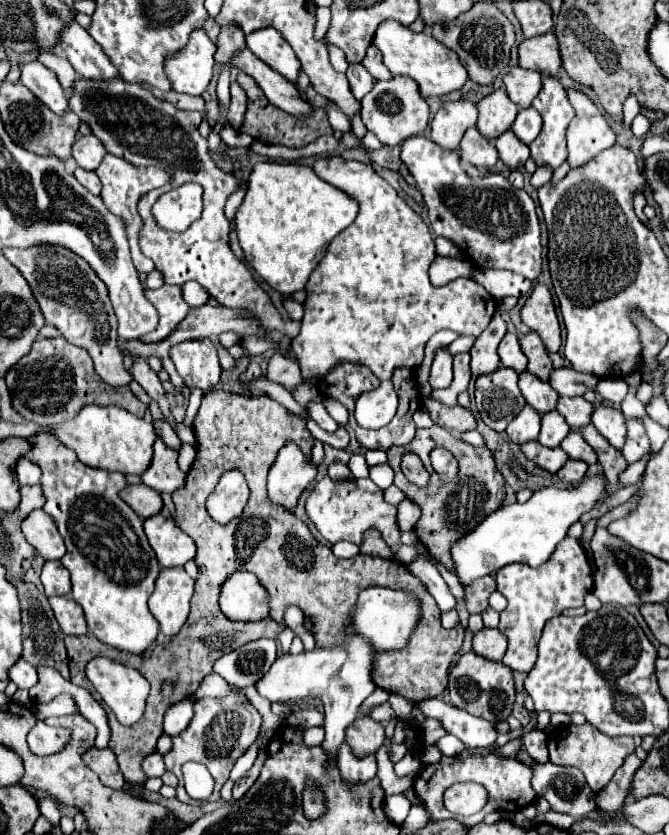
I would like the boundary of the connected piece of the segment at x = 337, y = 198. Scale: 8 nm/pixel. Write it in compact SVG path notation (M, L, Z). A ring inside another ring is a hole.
M257 163L247 195L237 211L237 239L249 265L279 293L301 291L323 251L359 213L357 201L325 183L307 165Z

